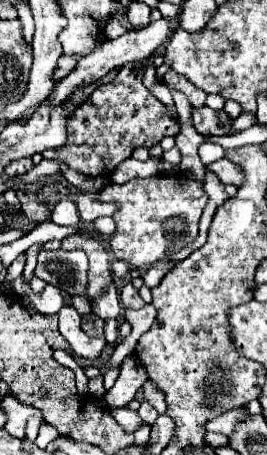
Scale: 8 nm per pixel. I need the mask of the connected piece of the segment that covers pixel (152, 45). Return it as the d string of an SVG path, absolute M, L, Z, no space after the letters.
M161 18L161 20L157 20L157 22L151 22L151 24L149 24L147 28L143 28L143 30L133 30L133 32L127 32L127 34L115 38L115 40L105 40L103 44L99 44L99 48L95 48L95 52L83 56L83 58L79 60L79 64L75 66L75 70L73 70L67 78L55 82L55 84L53 84L53 90L49 92L49 96L47 96L43 102L49 102L51 108L61 106L61 104L67 102L69 96L73 96L81 86L89 86L89 84L99 82L99 80L101 80L105 74L109 74L113 68L151 56L163 42L167 42L167 38L169 38L171 32L173 32L173 24L171 24L167 18Z

